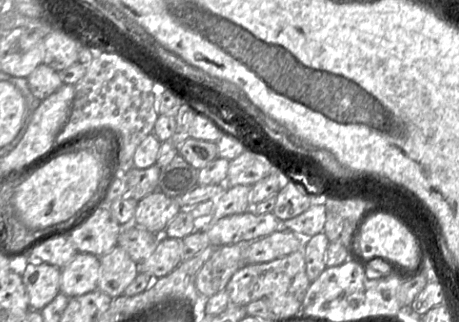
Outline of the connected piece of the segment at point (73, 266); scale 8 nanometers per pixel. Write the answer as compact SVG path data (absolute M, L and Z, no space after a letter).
M78 253L61 269L60 292L75 297L97 290L100 258Z

